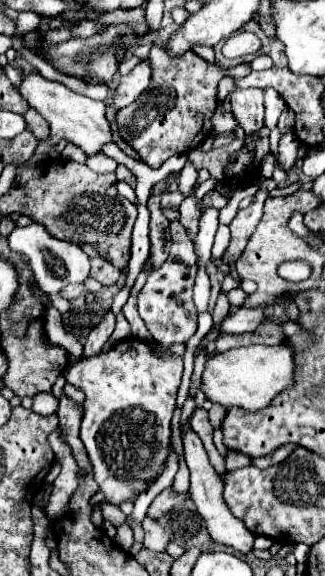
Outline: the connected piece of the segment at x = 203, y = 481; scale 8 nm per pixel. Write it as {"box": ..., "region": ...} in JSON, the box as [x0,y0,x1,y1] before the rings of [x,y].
{"box":[182,419,254,553],"region":[[[190,419],[184,423],[182,427],[182,443],[184,443],[184,459],[186,459],[186,465],[190,469],[190,495],[198,507],[198,513],[204,517],[206,521],[206,527],[212,535],[214,541],[218,543],[224,543],[224,545],[230,545],[234,549],[238,549],[240,553],[248,553],[252,551],[252,543],[254,543],[254,535],[244,527],[244,523],[240,519],[236,519],[230,509],[226,507],[224,499],[222,499],[222,481],[218,479],[214,467],[210,465],[208,461],[208,455],[204,451],[204,445],[200,441],[200,437],[196,435],[196,431],[192,431],[192,425],[190,425]]]}

